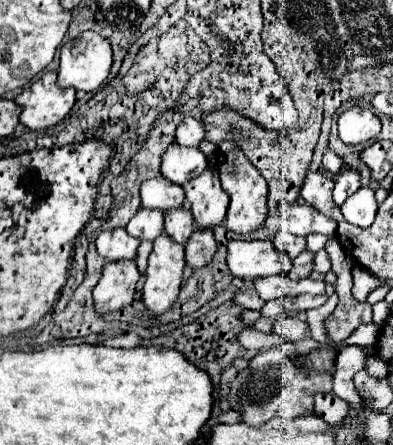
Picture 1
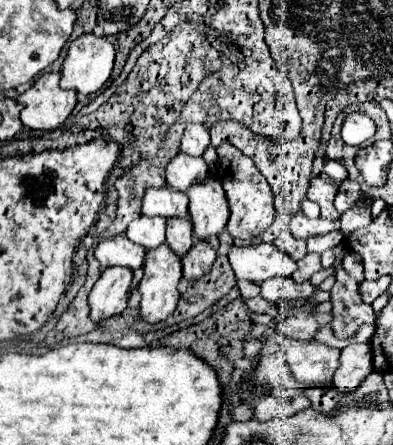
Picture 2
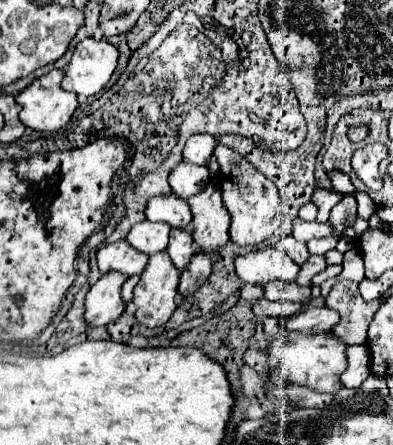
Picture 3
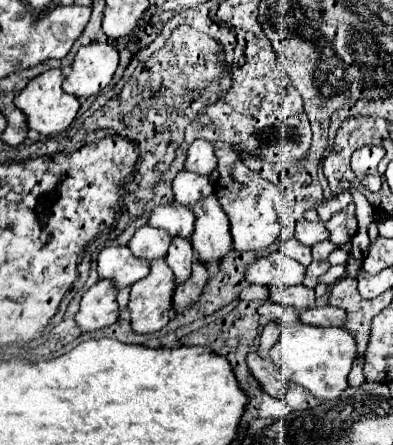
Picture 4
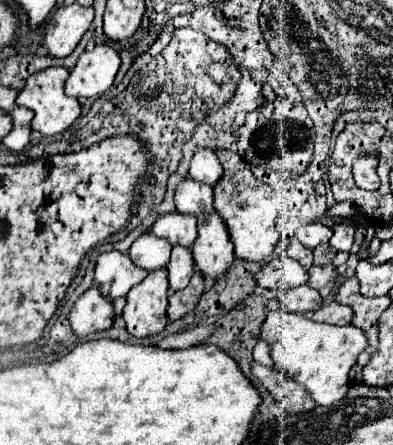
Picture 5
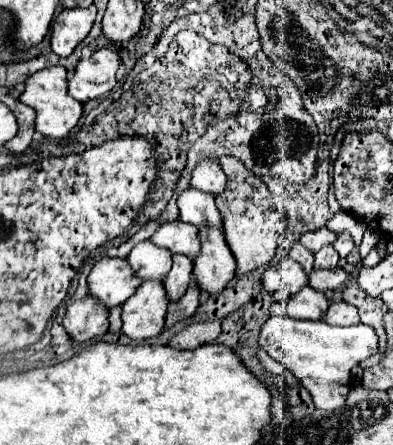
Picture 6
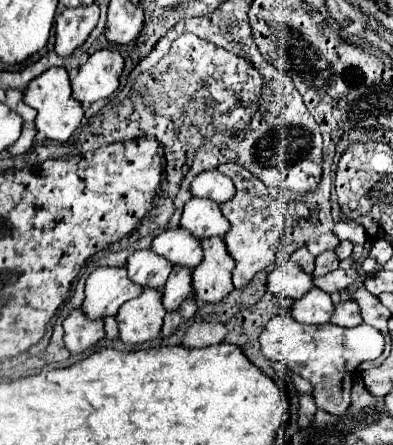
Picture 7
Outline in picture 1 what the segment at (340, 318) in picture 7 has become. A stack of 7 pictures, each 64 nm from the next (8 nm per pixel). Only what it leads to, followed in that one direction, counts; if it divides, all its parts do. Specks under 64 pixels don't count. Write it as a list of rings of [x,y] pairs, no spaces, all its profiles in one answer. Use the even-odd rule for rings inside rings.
[[[282,316],[282,318],[274,320],[272,334],[282,336],[288,342],[296,342],[296,340],[302,340],[308,336],[308,324],[304,320],[300,320],[298,316]]]

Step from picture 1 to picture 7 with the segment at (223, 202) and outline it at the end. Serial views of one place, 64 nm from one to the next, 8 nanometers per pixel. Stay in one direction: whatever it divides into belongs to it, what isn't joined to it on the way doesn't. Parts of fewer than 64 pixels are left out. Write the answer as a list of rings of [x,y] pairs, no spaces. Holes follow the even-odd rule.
[[[208,238],[200,240],[204,258],[192,272],[192,286],[196,300],[202,302],[220,302],[228,292],[234,290],[232,284],[232,270],[234,260],[228,256],[226,244],[222,238]]]

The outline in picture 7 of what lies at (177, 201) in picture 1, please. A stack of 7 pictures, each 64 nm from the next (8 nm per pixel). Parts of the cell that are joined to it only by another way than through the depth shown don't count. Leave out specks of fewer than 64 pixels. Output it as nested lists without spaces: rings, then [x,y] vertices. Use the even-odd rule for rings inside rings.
[[[182,226],[168,228],[162,234],[158,234],[152,240],[152,250],[164,258],[168,258],[176,266],[196,268],[202,260],[202,248],[200,240],[194,236],[188,236]]]

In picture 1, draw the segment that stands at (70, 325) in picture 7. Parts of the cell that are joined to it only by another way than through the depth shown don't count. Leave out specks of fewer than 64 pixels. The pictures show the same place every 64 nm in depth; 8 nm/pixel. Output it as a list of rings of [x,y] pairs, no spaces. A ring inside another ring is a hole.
[[[116,260],[104,266],[102,280],[94,288],[94,304],[98,314],[108,314],[132,304],[136,282],[140,278],[134,260]]]

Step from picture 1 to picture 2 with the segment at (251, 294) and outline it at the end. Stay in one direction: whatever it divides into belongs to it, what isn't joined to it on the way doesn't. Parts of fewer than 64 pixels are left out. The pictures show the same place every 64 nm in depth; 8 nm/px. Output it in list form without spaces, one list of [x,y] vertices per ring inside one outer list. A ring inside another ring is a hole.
[[[262,296],[248,298],[248,300],[244,300],[244,304],[248,306],[250,312],[270,312],[274,308],[274,304],[272,302],[266,302]]]

